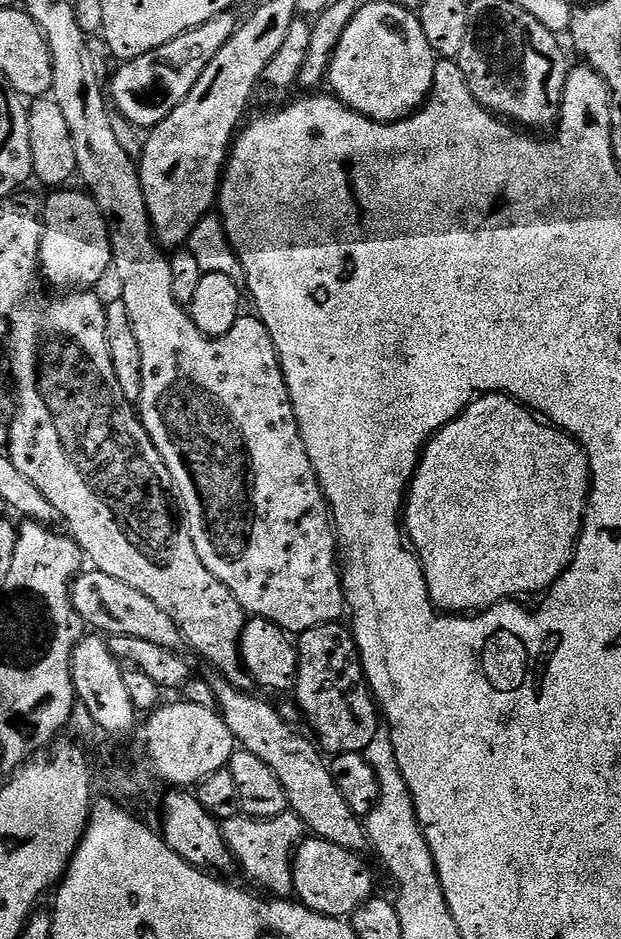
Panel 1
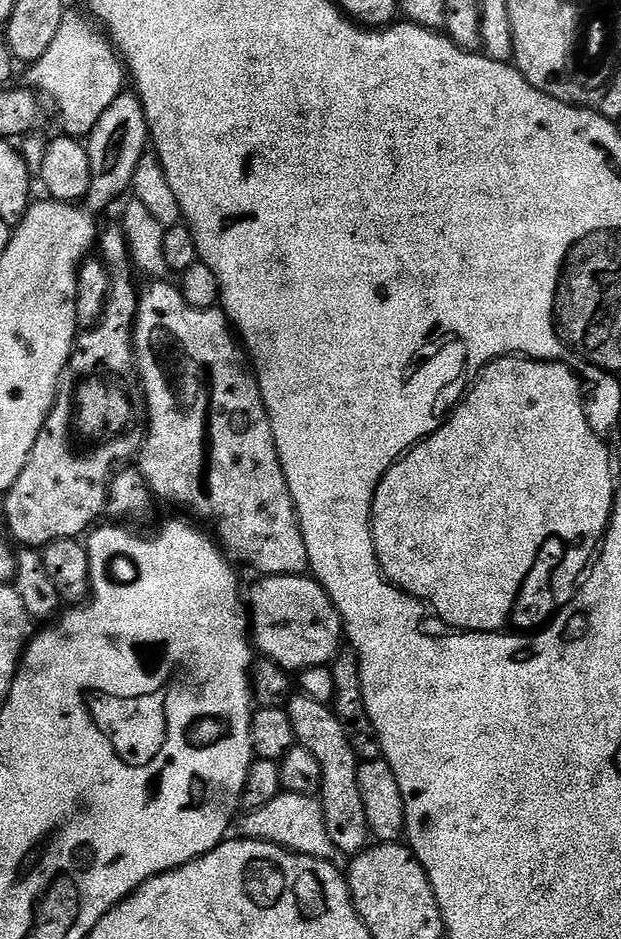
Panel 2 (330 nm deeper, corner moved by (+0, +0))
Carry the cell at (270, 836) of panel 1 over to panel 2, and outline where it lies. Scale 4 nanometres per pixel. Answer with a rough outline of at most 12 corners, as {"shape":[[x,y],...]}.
{"shape":[[283,792],[243,813],[243,839],[319,860],[336,854],[315,797]]}

